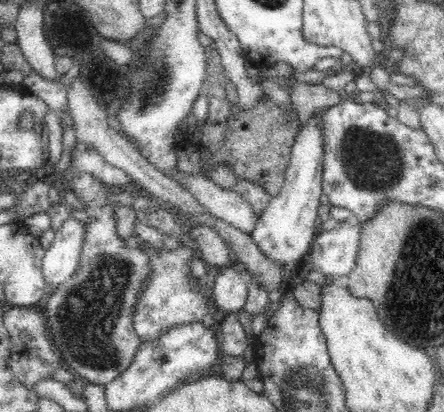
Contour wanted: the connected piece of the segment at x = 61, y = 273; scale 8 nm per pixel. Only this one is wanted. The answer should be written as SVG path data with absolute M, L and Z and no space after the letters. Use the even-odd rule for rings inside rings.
M70 218L62 223L62 227L55 233L55 239L52 245L45 249L42 260L42 275L46 280L49 290L62 285L75 271L79 262L79 253L84 245L84 228L80 221L72 221Z

